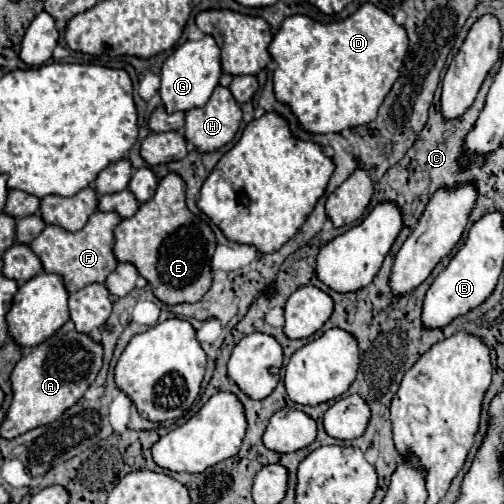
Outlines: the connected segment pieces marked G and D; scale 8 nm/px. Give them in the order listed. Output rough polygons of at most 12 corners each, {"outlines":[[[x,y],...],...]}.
{"outlines":[[[211,36],[177,46],[161,68],[167,114],[201,108],[221,78]],[[363,4],[289,16],[275,98],[309,134],[375,120],[407,44]]]}

